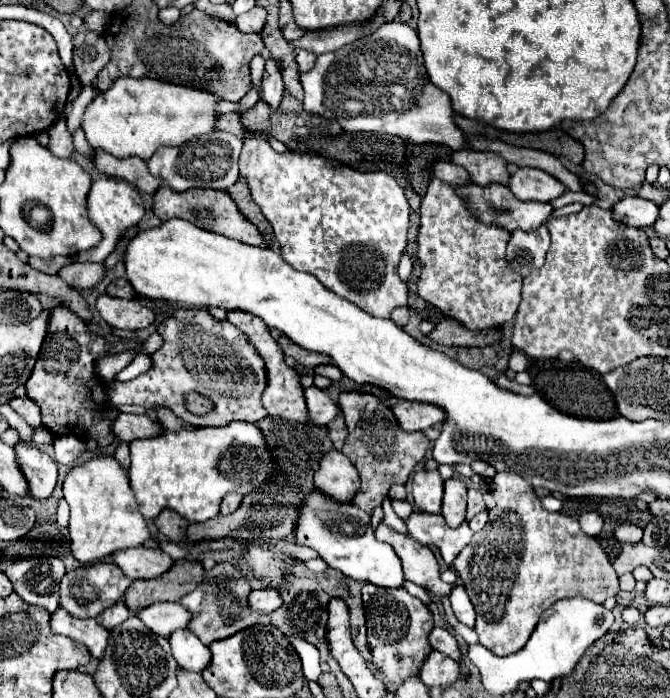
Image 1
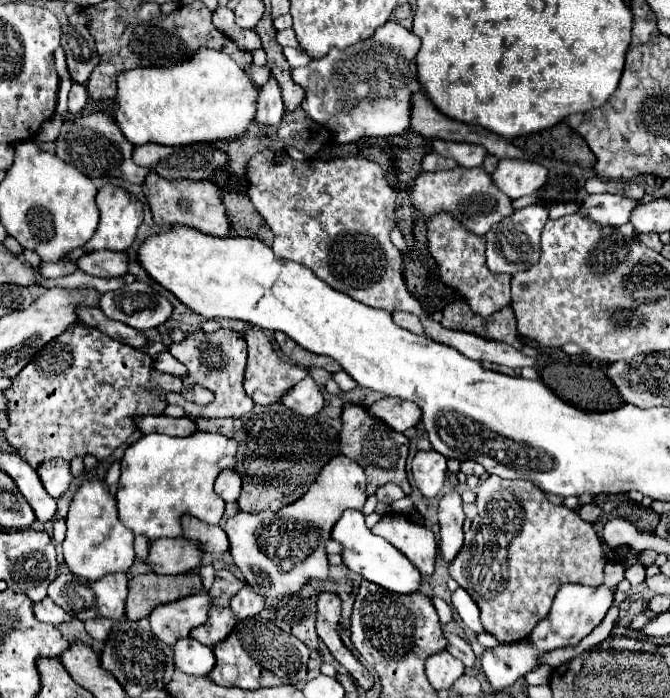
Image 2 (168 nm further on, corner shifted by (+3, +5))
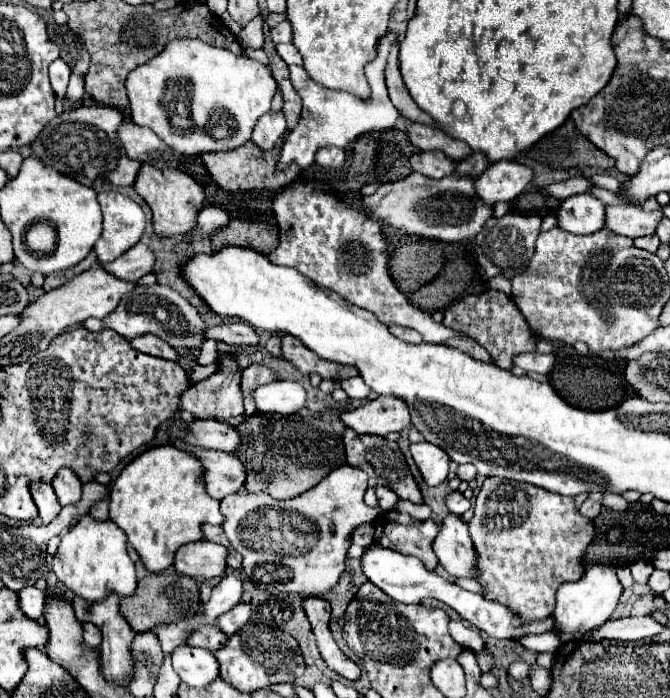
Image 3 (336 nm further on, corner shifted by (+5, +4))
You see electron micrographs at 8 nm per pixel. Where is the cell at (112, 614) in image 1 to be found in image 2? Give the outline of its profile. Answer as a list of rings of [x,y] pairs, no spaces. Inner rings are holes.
[[[91,619],[85,623],[85,629],[87,633],[93,637],[93,639],[99,639],[99,641],[105,641],[109,631],[111,631],[111,625],[113,621],[111,619]]]

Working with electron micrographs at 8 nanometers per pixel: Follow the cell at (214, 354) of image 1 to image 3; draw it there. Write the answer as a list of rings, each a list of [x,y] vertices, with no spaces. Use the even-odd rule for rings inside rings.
[[[225,358],[223,368],[205,378],[203,382],[193,384],[183,396],[181,396],[181,408],[189,410],[195,418],[215,418],[221,422],[229,422],[231,418],[243,416],[243,394],[241,394],[241,368],[233,358]]]

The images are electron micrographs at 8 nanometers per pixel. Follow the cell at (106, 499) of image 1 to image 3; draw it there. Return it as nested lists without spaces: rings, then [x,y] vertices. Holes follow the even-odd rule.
[[[89,516],[77,520],[69,532],[61,536],[61,546],[51,564],[59,582],[63,582],[77,598],[91,604],[105,600],[109,594],[117,594],[121,598],[133,596],[137,588],[135,564],[127,554],[125,534],[111,520],[101,524],[97,524],[97,520],[89,520]]]

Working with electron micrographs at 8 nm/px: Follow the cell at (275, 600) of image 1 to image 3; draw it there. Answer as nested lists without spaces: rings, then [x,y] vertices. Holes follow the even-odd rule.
[[[237,604],[237,608],[231,608],[229,612],[217,616],[215,626],[225,634],[225,636],[233,636],[251,616],[251,604]]]

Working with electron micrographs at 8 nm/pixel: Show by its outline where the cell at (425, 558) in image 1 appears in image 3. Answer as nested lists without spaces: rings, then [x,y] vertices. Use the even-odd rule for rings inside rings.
[[[383,512],[375,520],[375,538],[381,546],[399,554],[413,554],[423,560],[425,568],[435,570],[437,556],[431,548],[439,526],[429,520],[415,520],[405,512]]]

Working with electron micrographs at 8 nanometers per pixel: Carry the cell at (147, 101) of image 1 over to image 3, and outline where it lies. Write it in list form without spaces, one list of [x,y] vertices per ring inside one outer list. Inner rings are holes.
[[[175,38],[167,42],[165,50],[159,56],[129,72],[125,86],[131,100],[131,120],[139,126],[151,128],[169,148],[187,156],[235,150],[249,142],[257,120],[271,110],[271,100],[277,92],[277,82],[265,64],[251,60],[249,56],[235,56],[229,50],[189,38]],[[187,80],[191,86],[185,86]],[[183,88],[187,92],[187,98],[183,98]]]

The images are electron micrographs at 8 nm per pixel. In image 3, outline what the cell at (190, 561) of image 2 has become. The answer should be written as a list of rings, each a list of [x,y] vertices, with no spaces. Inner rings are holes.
[[[197,542],[185,544],[175,556],[175,570],[191,576],[191,578],[205,578],[213,580],[225,574],[227,570],[227,548],[213,544],[213,542]]]

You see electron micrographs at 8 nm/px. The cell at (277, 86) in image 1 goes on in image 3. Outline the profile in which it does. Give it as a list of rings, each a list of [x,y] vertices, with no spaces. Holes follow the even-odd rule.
[[[267,112],[261,116],[257,122],[257,128],[253,130],[251,140],[261,148],[261,150],[273,150],[283,144],[283,138],[287,136],[287,124],[283,112]]]

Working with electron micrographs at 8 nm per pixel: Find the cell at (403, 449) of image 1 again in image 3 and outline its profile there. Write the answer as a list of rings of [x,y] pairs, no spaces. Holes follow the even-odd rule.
[[[345,430],[343,434],[343,442],[345,442],[345,452],[347,452],[347,460],[351,466],[367,472],[369,476],[369,486],[387,486],[391,488],[399,498],[403,500],[409,500],[413,504],[423,504],[423,496],[421,496],[421,490],[417,486],[417,482],[413,480],[411,472],[409,472],[409,466],[399,450],[397,444],[391,444],[389,440],[381,438],[381,436],[361,436],[353,430]]]

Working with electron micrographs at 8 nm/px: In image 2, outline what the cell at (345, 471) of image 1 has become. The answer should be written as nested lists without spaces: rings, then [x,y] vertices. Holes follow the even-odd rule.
[[[345,455],[333,457],[315,483],[309,487],[309,491],[295,503],[279,509],[277,513],[273,511],[259,511],[259,513],[245,513],[237,511],[233,517],[227,519],[225,533],[229,537],[229,553],[233,555],[235,565],[247,579],[247,583],[263,597],[277,597],[277,595],[293,595],[297,593],[307,579],[327,577],[327,555],[325,555],[325,543],[331,539],[331,527],[337,523],[337,519],[343,515],[345,509],[363,509],[365,505],[365,475],[363,469],[347,459]]]

